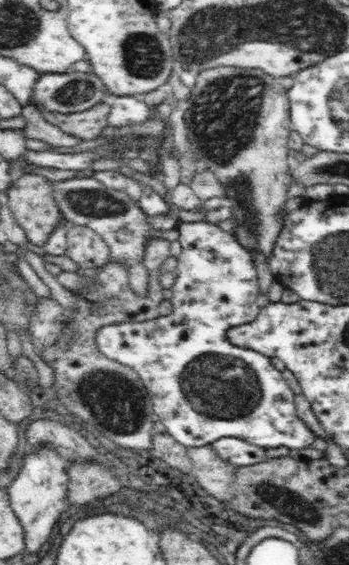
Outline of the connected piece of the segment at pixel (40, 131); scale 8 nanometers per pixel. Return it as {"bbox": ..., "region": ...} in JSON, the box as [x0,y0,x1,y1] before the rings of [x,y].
{"bbox":[21,103,80,147],"region":[[[31,103],[21,108],[21,115],[26,121],[22,130],[29,139],[37,139],[53,147],[77,147],[80,143],[79,138],[67,135],[55,125],[51,125]]]}

